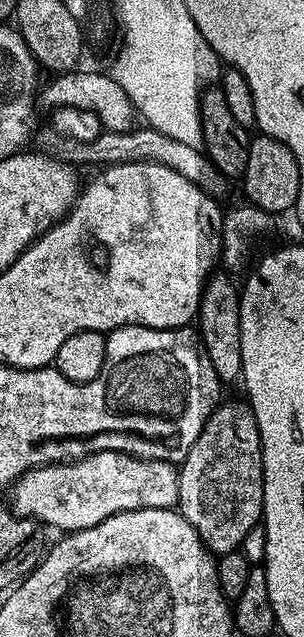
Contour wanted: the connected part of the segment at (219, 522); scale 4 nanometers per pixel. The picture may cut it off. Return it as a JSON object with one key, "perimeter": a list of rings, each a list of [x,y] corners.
{"perimeter":[[[218,403],[201,427],[199,438],[191,446],[191,450],[180,461],[177,477],[179,478],[179,498],[176,507],[181,516],[191,522],[191,526],[199,534],[205,547],[214,554],[235,552],[241,543],[251,534],[251,530],[262,519],[263,506],[263,458],[261,457],[261,435],[255,422],[255,414],[248,403]]]}

